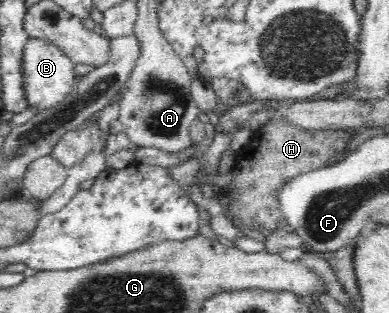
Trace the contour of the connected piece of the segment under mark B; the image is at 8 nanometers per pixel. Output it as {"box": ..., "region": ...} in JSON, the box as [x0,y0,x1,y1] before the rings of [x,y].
{"box":[24,37,81,111],"region":[[[29,37],[24,47],[24,90],[28,96],[30,108],[42,111],[55,106],[74,85],[75,77],[81,71],[65,53],[62,53],[56,45],[40,38]]]}

